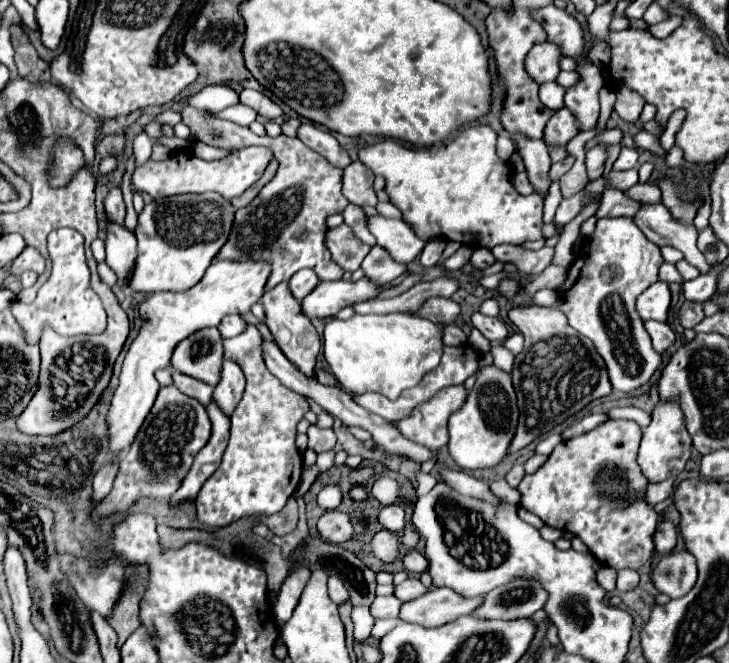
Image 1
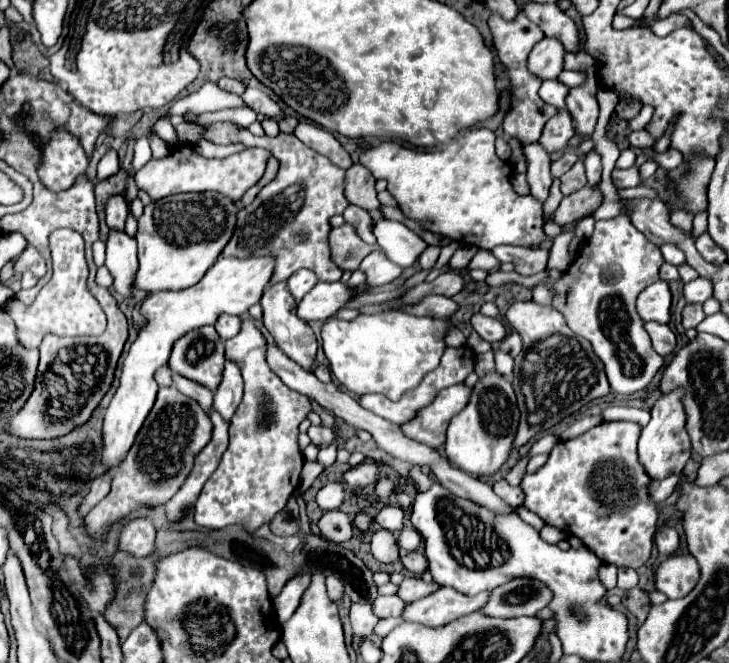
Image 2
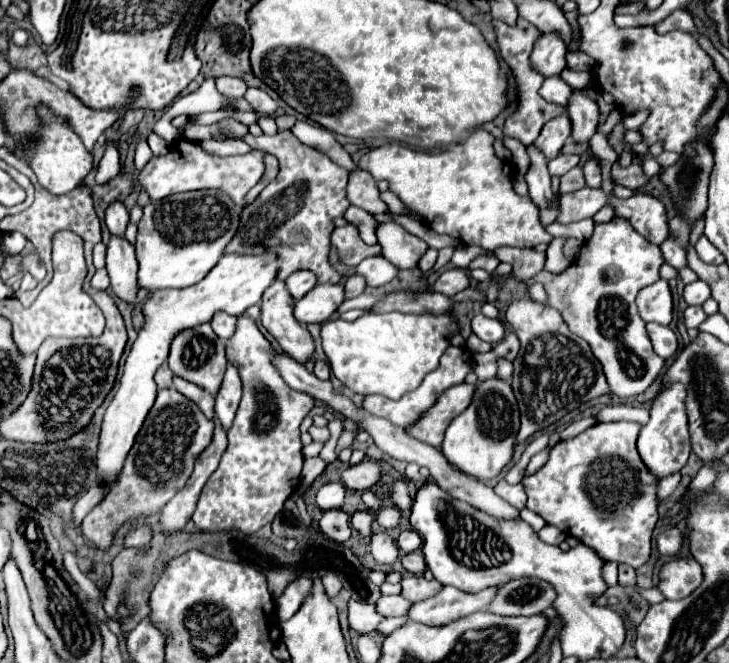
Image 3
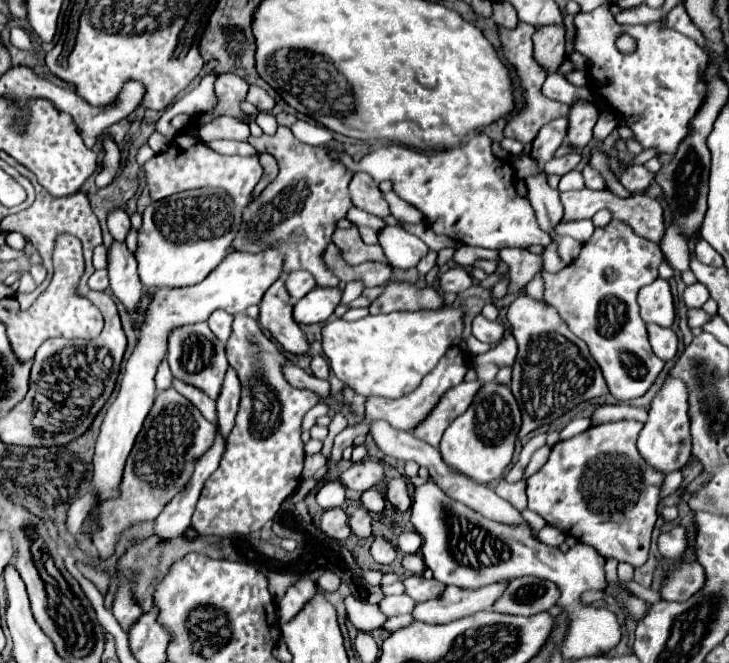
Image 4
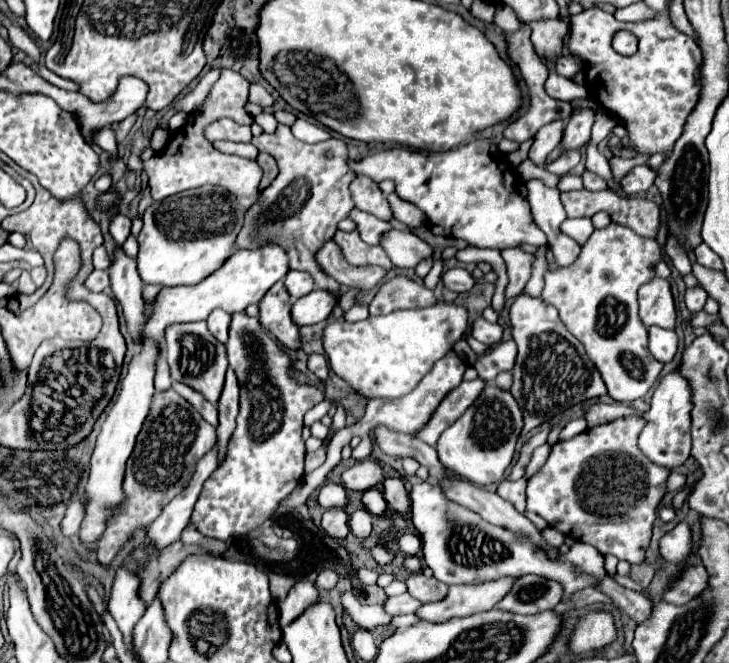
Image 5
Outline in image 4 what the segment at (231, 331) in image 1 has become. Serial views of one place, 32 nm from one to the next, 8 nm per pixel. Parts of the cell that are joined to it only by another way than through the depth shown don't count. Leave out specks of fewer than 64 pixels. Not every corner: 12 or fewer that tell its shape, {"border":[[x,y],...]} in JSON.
{"border":[[222,310],[210,316],[208,324],[222,342],[232,334],[234,316]]}

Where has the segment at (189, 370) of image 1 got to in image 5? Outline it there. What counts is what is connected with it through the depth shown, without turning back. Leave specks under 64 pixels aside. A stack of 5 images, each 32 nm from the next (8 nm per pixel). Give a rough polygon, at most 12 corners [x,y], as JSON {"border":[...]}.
{"border":[[206,322],[172,324],[166,358],[214,404],[228,368]]}

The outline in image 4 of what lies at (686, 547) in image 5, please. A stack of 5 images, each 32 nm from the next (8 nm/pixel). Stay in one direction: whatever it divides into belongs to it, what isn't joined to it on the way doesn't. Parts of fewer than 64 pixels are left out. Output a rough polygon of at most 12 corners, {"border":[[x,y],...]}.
{"border":[[674,526],[660,534],[658,550],[680,560],[686,550],[686,530]]}

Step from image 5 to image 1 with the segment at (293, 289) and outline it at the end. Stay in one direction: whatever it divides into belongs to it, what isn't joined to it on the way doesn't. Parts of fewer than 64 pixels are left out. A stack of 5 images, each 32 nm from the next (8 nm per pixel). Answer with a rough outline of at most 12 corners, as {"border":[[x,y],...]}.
{"border":[[312,270],[296,272],[290,290],[298,302],[320,282]]}

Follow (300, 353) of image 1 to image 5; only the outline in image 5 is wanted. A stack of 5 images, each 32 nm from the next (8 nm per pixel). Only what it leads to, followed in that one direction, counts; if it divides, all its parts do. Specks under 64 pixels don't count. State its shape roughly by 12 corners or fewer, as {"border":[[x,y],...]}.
{"border":[[282,280],[260,300],[260,324],[286,348],[302,348]]}

